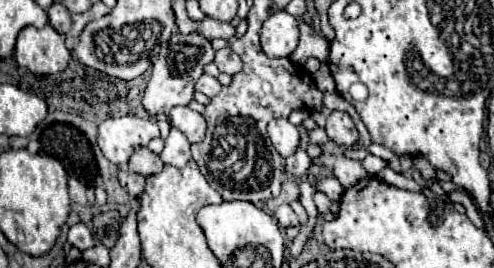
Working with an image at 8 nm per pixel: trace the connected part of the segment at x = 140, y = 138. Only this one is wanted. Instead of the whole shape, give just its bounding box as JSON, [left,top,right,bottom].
[98,116,160,166]

